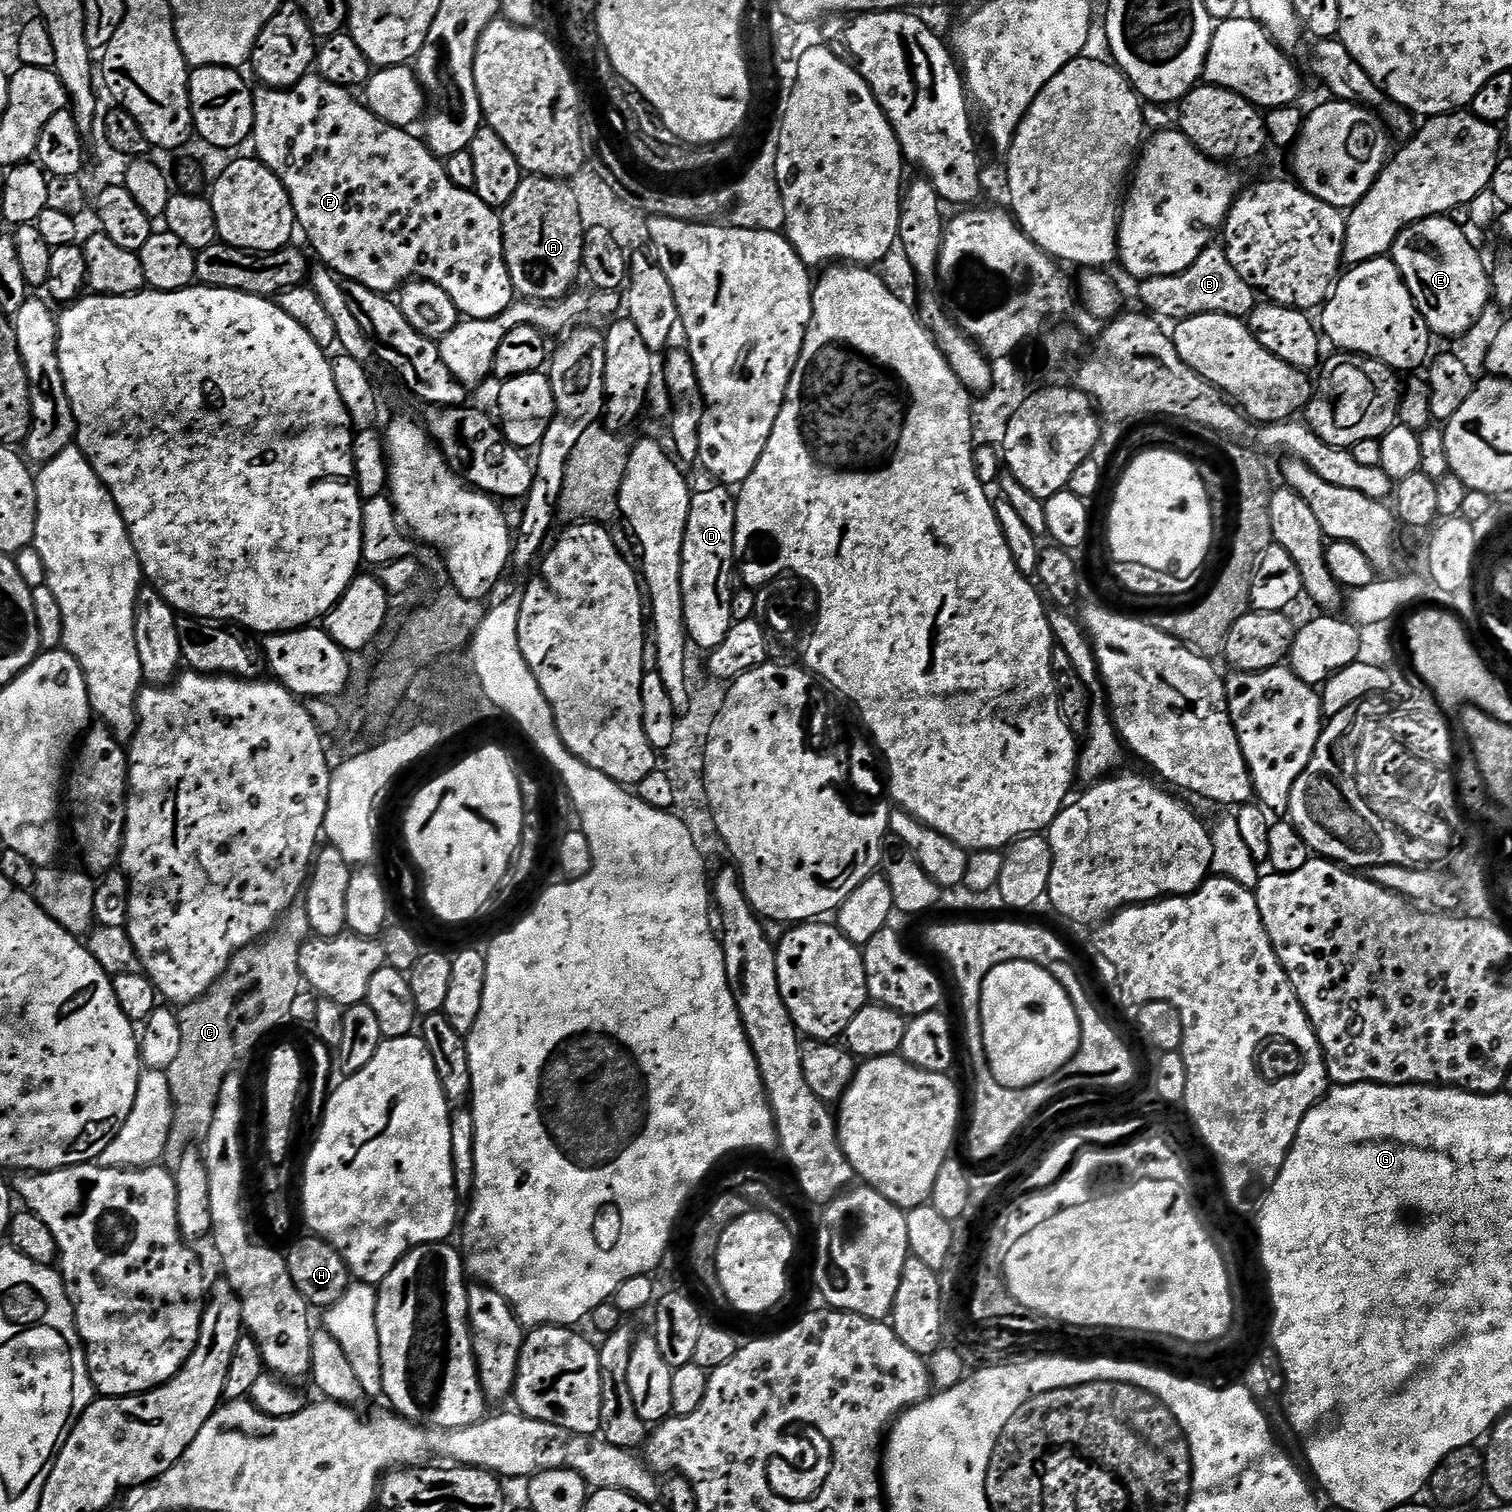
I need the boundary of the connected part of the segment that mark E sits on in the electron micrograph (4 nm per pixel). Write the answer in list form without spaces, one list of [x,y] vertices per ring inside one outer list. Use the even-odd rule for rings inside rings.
[[[1445,214],[1431,216],[1420,220],[1417,224],[1411,224],[1398,238],[1392,247],[1390,258],[1398,266],[1422,318],[1426,318],[1428,329],[1437,337],[1460,336],[1468,332],[1476,324],[1476,319],[1484,312],[1484,307],[1490,304],[1489,269],[1480,257],[1478,249],[1472,245],[1469,233],[1451,221]]]

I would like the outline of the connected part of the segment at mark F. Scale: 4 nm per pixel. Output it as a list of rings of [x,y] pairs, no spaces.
[[[309,74],[301,78],[293,88],[265,88],[257,87],[253,91],[254,98],[254,126],[250,137],[251,147],[256,147],[255,159],[260,160],[286,186],[286,194],[290,194],[290,202],[294,206],[294,214],[299,231],[304,232],[310,247],[316,251],[315,259],[324,267],[332,269],[337,276],[344,280],[353,280],[362,286],[366,286],[375,292],[385,294],[395,293],[413,280],[428,280],[434,286],[442,286],[446,294],[454,302],[454,306],[460,312],[461,317],[467,319],[494,319],[502,314],[514,303],[514,291],[512,289],[510,273],[503,257],[503,224],[500,221],[500,212],[495,208],[486,206],[482,198],[478,198],[475,192],[467,188],[454,186],[450,182],[445,161],[441,157],[433,156],[419,135],[411,136],[411,131],[403,128],[395,128],[382,118],[378,118],[367,104],[356,100],[351,91],[334,82],[326,82],[318,74]]]

